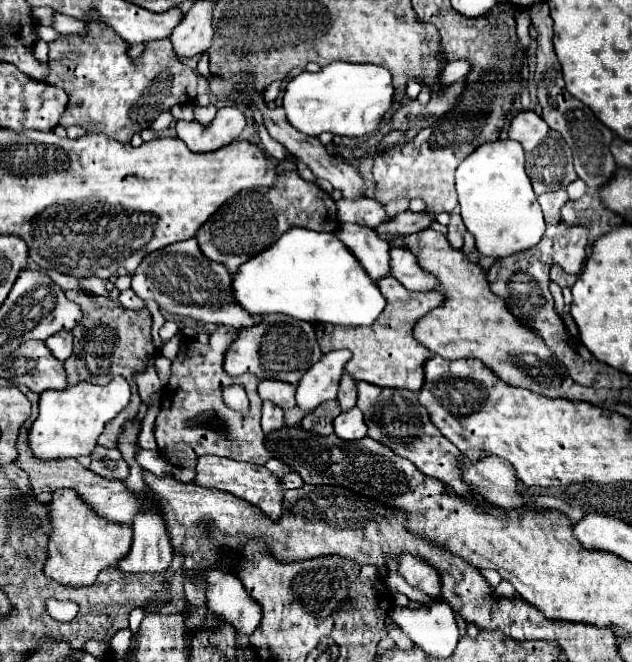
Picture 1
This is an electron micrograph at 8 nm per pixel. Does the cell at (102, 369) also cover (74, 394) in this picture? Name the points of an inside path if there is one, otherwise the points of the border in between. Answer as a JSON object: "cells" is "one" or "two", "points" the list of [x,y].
{"cells":"two","points":[[68,385],[76,385],[79,381],[85,380],[105,386],[116,376],[121,376],[130,383],[130,398]]}

